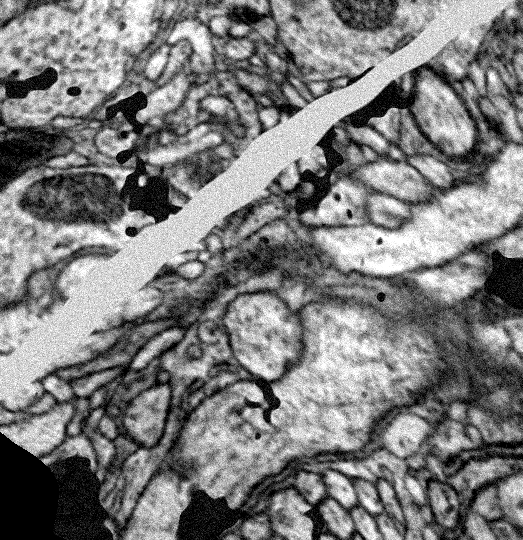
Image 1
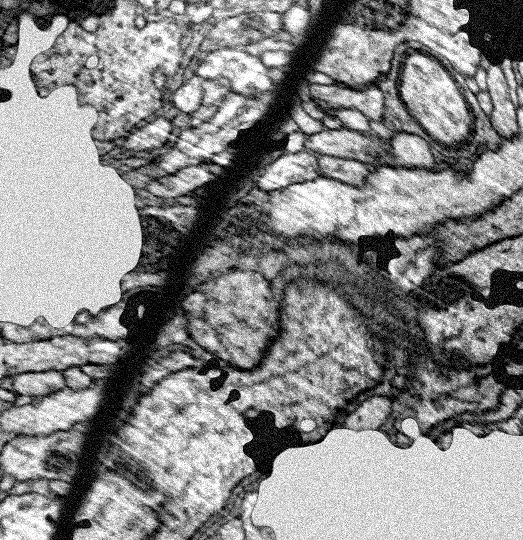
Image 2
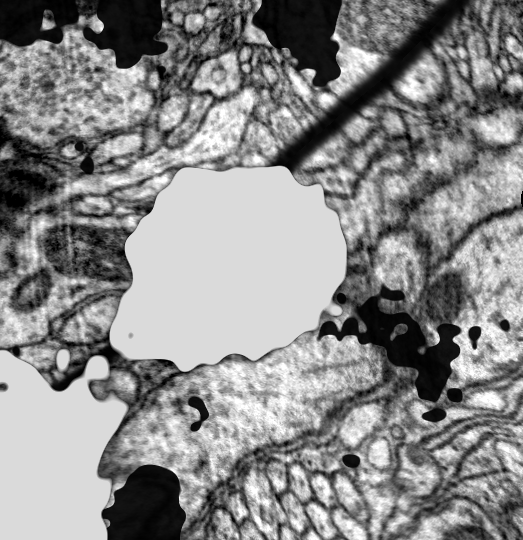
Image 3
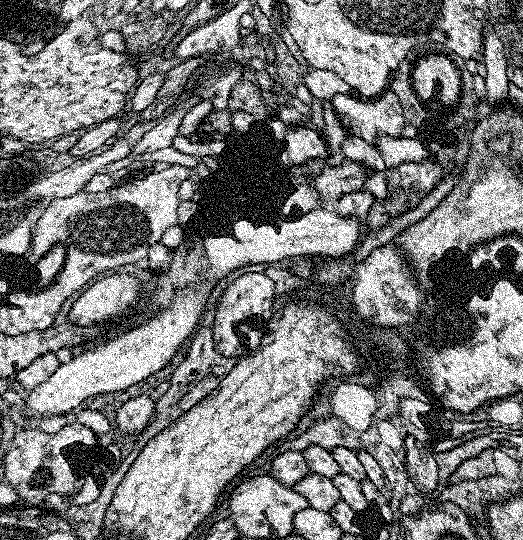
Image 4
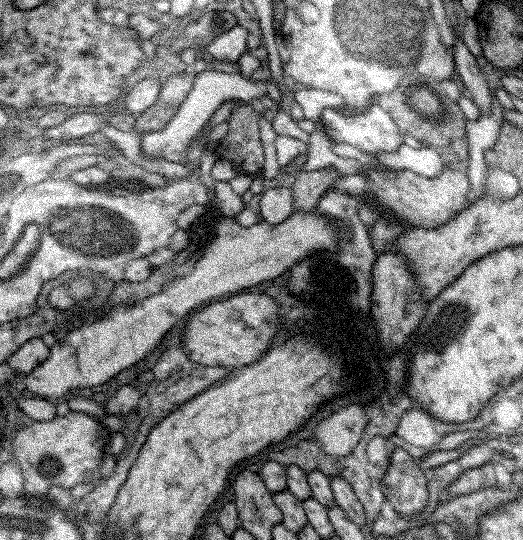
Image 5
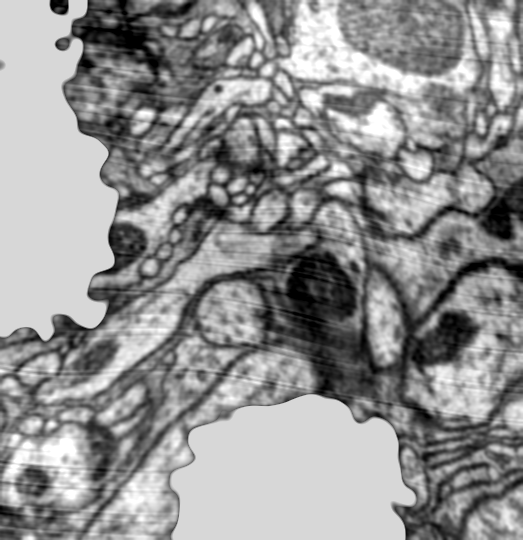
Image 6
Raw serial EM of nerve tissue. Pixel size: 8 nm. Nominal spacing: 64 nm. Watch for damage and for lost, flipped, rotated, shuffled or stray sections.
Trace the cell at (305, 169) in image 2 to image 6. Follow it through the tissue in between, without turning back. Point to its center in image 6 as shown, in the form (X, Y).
(270, 211)

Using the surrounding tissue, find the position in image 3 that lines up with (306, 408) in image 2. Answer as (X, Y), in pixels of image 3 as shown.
(314, 400)

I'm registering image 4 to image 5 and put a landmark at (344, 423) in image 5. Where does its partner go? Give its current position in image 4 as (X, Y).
(342, 400)

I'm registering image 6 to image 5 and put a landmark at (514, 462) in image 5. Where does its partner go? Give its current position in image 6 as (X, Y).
(508, 463)

